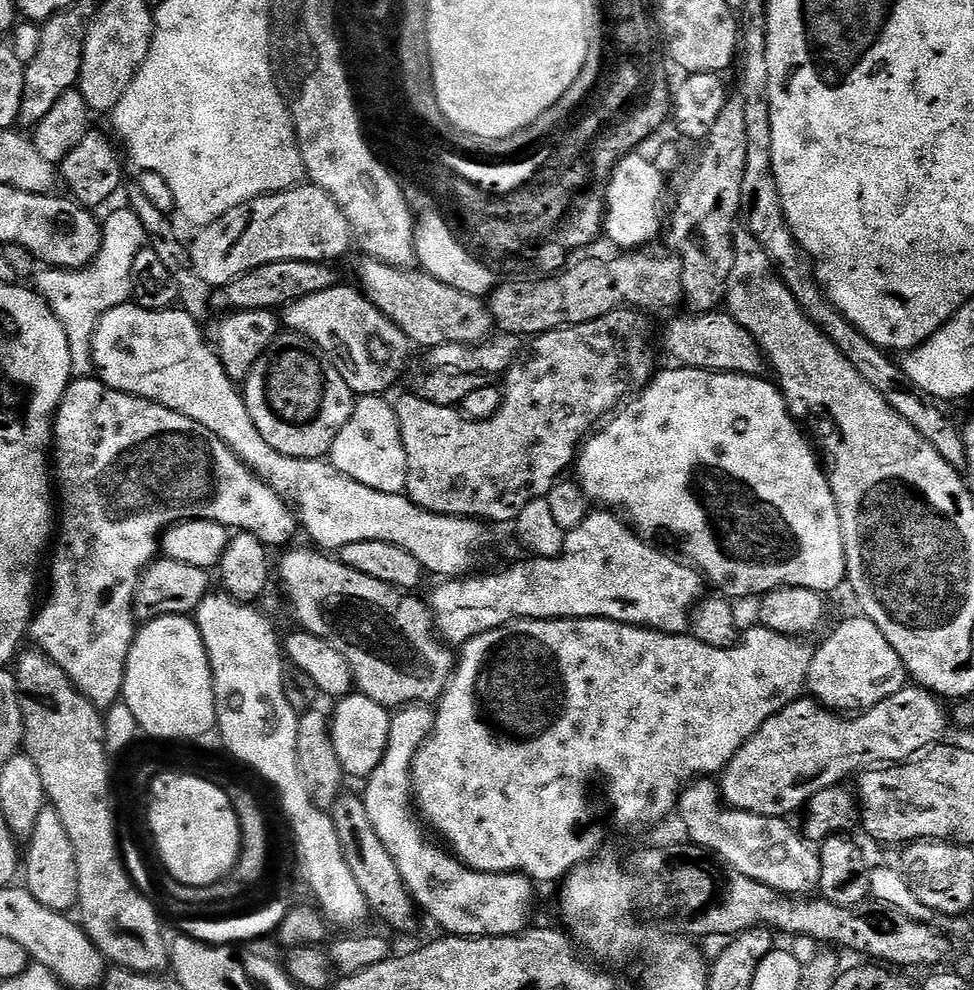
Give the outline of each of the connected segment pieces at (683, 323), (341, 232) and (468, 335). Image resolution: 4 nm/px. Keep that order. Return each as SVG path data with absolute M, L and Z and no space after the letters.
M727 311L697 312L680 316L664 328L664 348L677 365L707 372L736 372L740 376L760 376L766 357L758 342Z
M297 186L288 189L287 192L273 192L270 196L259 196L250 202L246 202L242 206L234 206L234 210L230 210L230 214L222 214L222 218L218 218L218 222L210 222L210 226L199 229L195 233L196 237L190 240L190 251L192 261L196 264L196 273L198 278L202 278L202 282L206 282L213 290L217 288L225 288L230 282L234 282L240 276L246 276L250 272L256 271L258 266L266 266L270 262L294 262L295 260L318 260L321 262L336 262L339 256L344 256L354 244L352 235L352 227L346 222L346 214L342 214L342 210L338 206L338 202L334 202L334 198L330 198L330 194L326 194L322 189L315 186Z
M367 258L361 261L356 268L359 291L375 308L382 310L386 318L394 321L413 345L421 344L421 349L427 350L446 342L481 344L493 335L494 321L481 297L462 294L462 290L438 282L423 270L405 271Z

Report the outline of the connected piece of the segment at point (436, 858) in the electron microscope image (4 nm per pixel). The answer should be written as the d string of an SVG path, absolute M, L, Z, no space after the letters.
M396 748L396 760L392 760L392 764L388 764L388 768L392 768L392 776L396 776L396 780L384 780L384 784L388 784L388 792L384 792L384 796L380 796L380 804L376 804L376 808L372 808L372 804L368 804L364 809L378 831L382 846L392 856L392 863L396 864L398 874L409 895L419 907L420 904L424 907L425 914L438 927L445 928L443 931L449 936L471 936L473 938L519 936L530 924L528 919L532 916L533 881L522 874L475 872L472 868L466 868L457 862L447 851L439 852L438 849L431 848L424 841L425 829L422 827L421 821L414 815L414 808L410 803L409 776L413 755L414 753L408 748Z

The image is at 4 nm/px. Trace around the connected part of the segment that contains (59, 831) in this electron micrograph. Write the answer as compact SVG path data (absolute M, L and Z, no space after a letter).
M50 806L38 814L30 835L27 837L28 857L22 860L22 880L29 894L52 912L67 913L67 908L75 909L78 904L78 882L76 881L76 859L62 818Z

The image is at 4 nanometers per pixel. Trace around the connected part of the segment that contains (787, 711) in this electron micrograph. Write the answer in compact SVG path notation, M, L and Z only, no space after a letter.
M905 686L899 692L890 694L873 708L865 708L855 714L837 714L815 699L797 698L778 714L774 714L760 729L750 737L734 754L718 780L718 792L723 803L729 809L738 812L749 812L755 816L781 818L791 812L799 813L814 794L827 788L843 785L844 779L853 772L871 770L877 766L902 764L912 759L924 748L941 743L946 724L946 708L927 688Z

